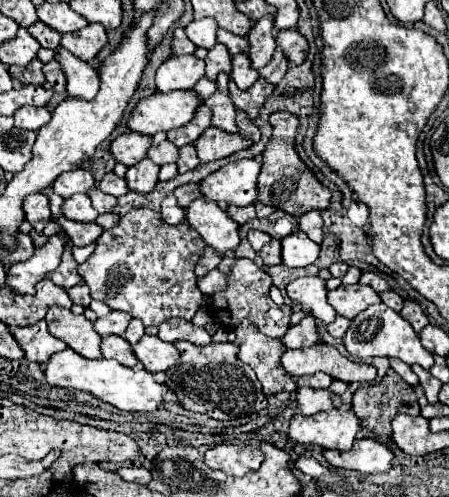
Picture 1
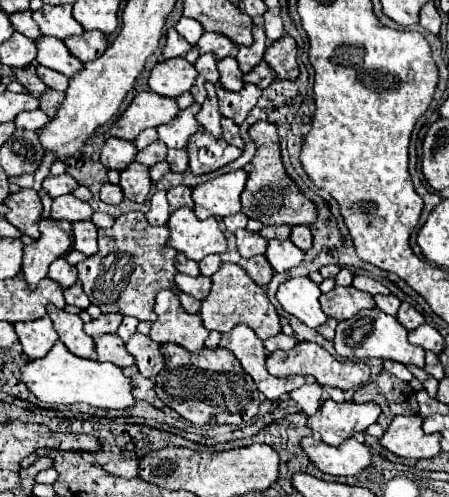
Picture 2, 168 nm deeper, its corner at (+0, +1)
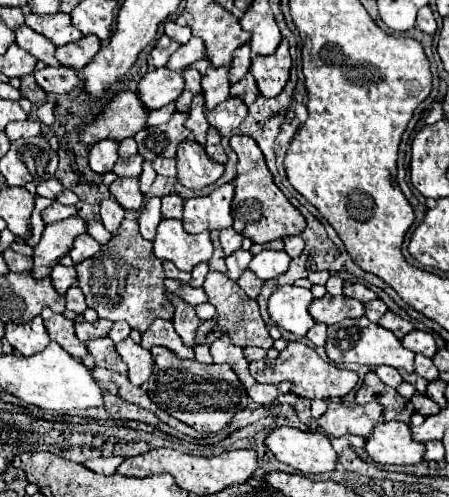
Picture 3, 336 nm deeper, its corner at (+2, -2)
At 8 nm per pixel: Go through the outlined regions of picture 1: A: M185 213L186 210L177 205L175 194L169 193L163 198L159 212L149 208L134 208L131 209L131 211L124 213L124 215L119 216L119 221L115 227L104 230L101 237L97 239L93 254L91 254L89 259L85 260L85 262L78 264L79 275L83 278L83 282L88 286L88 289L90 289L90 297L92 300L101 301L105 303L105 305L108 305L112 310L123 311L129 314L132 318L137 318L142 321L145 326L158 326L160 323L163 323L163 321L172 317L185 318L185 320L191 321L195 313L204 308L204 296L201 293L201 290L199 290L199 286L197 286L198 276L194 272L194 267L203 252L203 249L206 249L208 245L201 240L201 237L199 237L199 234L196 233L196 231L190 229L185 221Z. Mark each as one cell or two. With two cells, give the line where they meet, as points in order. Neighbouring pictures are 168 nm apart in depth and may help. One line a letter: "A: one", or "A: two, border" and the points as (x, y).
A: two, border (158, 212), (159, 216), (168, 224), (174, 225), (182, 220), (184, 221)

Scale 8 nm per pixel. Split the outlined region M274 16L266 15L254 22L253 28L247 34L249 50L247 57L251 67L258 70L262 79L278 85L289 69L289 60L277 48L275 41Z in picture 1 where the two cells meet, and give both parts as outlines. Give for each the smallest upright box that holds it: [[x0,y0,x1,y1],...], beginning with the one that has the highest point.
[[247,15,277,69],[258,48,289,86]]

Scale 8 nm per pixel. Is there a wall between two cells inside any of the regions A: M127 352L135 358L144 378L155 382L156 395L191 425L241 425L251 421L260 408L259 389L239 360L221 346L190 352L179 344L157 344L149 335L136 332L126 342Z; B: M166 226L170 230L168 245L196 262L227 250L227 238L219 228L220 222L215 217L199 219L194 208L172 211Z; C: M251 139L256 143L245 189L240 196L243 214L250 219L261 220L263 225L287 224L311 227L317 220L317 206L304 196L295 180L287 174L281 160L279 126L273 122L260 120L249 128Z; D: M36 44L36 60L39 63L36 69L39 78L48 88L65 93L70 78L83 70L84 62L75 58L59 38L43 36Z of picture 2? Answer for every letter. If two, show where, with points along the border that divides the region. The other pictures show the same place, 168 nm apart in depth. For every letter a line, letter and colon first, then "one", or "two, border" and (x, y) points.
A: two, border (161, 345), (160, 352), (164, 358), (164, 366), (154, 376)
B: one
C: one
D: two, border (39, 64), (55, 69), (69, 78)

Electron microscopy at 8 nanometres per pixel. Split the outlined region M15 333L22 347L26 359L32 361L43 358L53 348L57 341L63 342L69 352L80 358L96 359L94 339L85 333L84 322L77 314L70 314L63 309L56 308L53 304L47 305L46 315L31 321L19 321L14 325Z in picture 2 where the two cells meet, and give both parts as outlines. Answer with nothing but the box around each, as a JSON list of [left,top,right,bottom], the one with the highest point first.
[[46,304,96,359],[14,315,60,361]]

